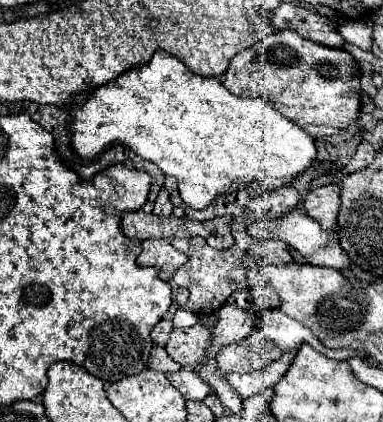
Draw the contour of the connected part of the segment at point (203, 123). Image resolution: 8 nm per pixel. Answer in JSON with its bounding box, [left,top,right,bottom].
[67,50,317,210]

